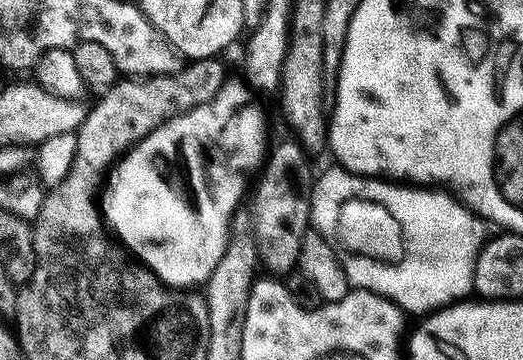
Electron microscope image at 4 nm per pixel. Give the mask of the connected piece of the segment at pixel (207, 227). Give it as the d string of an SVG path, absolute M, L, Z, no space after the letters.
M226 81L217 90L209 103L198 107L192 107L186 115L179 115L176 119L169 119L163 126L157 127L145 139L140 139L137 144L130 147L127 154L116 164L115 170L107 179L107 195L109 191L109 211L113 214L113 221L117 227L116 234L123 235L122 240L126 246L143 262L150 270L156 272L164 283L172 286L189 287L204 284L209 274L215 269L219 257L223 257L225 247L229 244L231 230L229 222L245 195L245 178L256 172L264 164L267 158L267 146L265 147L265 115L257 111L253 103L245 103L249 95L237 83Z

